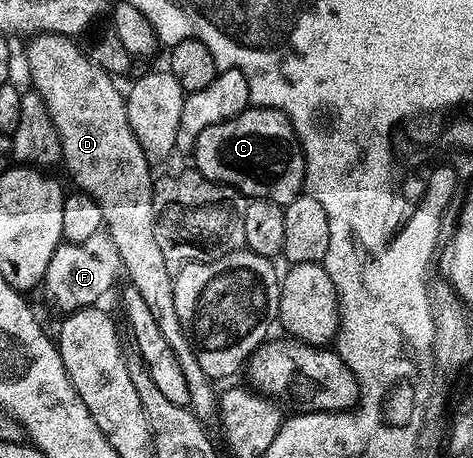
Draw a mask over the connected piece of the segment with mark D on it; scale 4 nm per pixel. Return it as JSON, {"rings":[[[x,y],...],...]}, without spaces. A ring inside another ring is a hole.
{"rings":[[[40,32],[27,45],[27,69],[31,72],[34,92],[41,95],[45,107],[49,107],[49,115],[53,119],[53,127],[57,127],[57,135],[61,139],[63,148],[62,164],[67,165],[71,177],[76,181],[82,192],[88,193],[101,207],[105,231],[111,236],[111,242],[119,252],[119,264],[125,277],[128,277],[130,288],[145,299],[149,312],[157,322],[161,335],[165,335],[165,343],[173,351],[173,355],[181,363],[181,371],[185,371],[185,383],[189,386],[190,410],[200,421],[210,422],[217,413],[217,389],[214,389],[212,378],[201,371],[201,363],[197,363],[197,355],[181,327],[181,319],[177,319],[175,306],[175,279],[169,262],[157,247],[155,234],[155,204],[153,203],[153,176],[151,177],[152,162],[147,160],[145,151],[141,151],[141,143],[133,135],[129,127],[127,102],[124,94],[119,93],[115,86],[116,78],[97,67],[86,52],[83,53],[75,46],[76,42],[70,37],[63,37],[60,33]]]}

